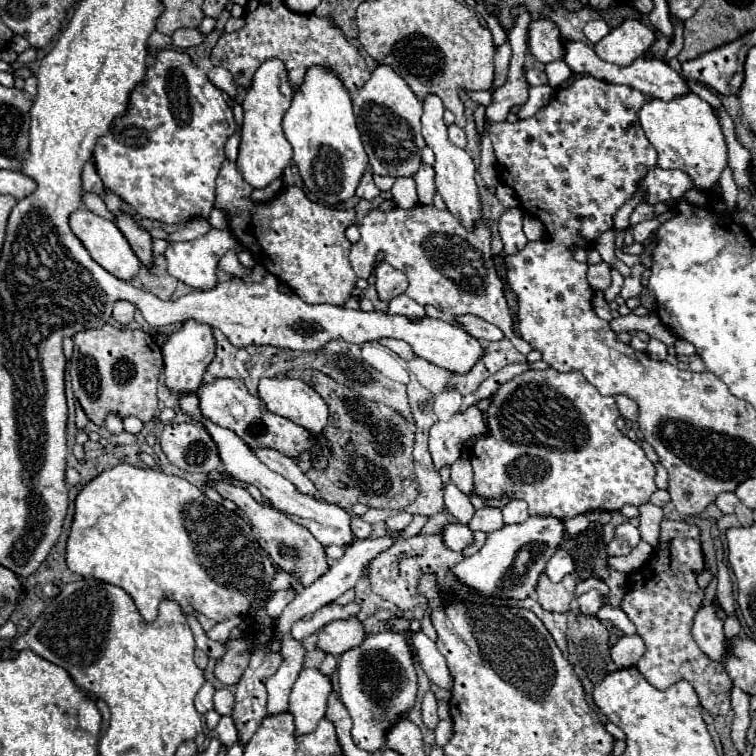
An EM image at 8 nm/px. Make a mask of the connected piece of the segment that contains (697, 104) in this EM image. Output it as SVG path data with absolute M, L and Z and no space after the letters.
M685 93L671 101L649 99L639 109L639 121L645 137L659 153L657 165L661 169L685 171L699 189L711 189L719 181L719 175L727 165L727 145L711 105L699 95Z

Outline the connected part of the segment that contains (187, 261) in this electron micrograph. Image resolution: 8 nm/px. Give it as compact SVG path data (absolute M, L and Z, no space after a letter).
M211 229L209 233L205 233L203 237L197 237L193 241L183 241L183 243L171 243L165 251L165 259L167 259L167 271L169 275L177 277L179 281L187 283L193 289L211 289L217 283L217 263L219 259L235 247L235 237L231 235L231 231L219 231L219 229Z

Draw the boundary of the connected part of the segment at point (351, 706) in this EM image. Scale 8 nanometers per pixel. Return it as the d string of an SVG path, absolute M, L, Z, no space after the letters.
M377 633L339 657L339 693L347 707L353 729L351 737L359 749L379 751L385 745L385 731L403 715L409 713L417 693L417 675L413 669L411 647L403 633Z

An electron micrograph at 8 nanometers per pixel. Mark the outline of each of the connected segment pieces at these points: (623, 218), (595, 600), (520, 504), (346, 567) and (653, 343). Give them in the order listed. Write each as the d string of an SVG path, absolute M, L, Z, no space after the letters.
M637 191L637 193L615 213L615 225L613 225L615 231L623 231L623 229L629 227L629 215L631 215L631 211L635 209L635 205L641 203L641 201L643 201L643 195L641 195L641 191Z
M591 589L591 591L583 593L583 595L577 599L577 603L579 603L579 607L581 607L583 613L595 615L595 613L601 609L601 605L603 605L603 595L601 595L597 589Z
M513 499L509 505L503 507L503 521L505 523L523 523L529 519L527 503L523 499Z
M379 537L379 539L363 539L363 541L355 541L353 545L349 545L347 549L345 549L345 555L339 559L339 561L335 561L331 567L329 567L329 571L323 575L323 577L319 577L313 585L309 585L307 589L303 589L287 607L285 607L285 611L281 613L281 617L277 619L277 623L275 623L275 629L277 629L277 633L289 633L289 629L291 629L291 625L295 623L295 621L299 621L299 619L303 619L305 615L309 615L309 613L315 613L317 609L321 609L323 605L327 605L327 603L331 603L331 601L335 601L339 595L343 595L347 589L353 589L355 587L355 583L363 577L363 569L367 567L367 563L371 561L371 559L375 559L375 555L379 555L381 551L385 551L385 549L389 549L393 545L393 539L389 539L389 537Z
M651 339L649 341L649 351L647 351L653 359L665 359L667 357L667 345L657 341L657 339Z

